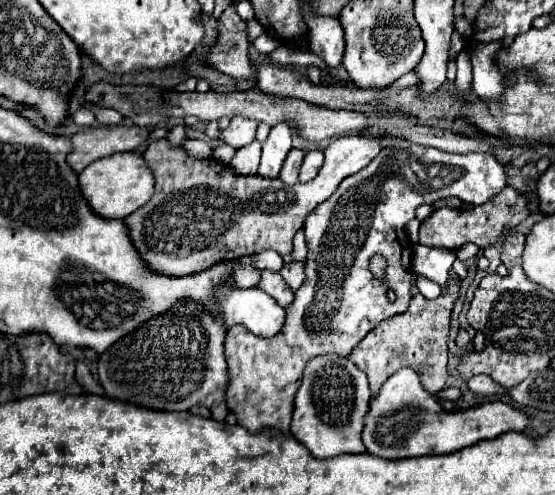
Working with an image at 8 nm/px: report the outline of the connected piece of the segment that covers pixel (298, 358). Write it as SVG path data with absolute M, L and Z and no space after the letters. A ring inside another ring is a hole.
M404 141L400 147L384 147L364 169L360 169L358 173L346 177L338 189L332 193L332 197L328 201L324 201L322 205L318 205L318 209L314 213L310 213L310 217L306 217L304 221L304 233L306 233L306 247L308 247L308 257L306 257L306 281L302 283L302 287L296 291L296 297L292 301L290 307L286 307L286 323L282 327L282 331L270 339L262 339L255 336L248 331L246 327L238 325L238 327L232 327L228 333L226 333L226 361L228 361L228 373L230 373L230 383L228 383L228 389L226 389L226 403L228 403L228 409L238 417L238 425L242 425L244 429L248 429L250 433L260 433L260 431L270 431L270 433L280 433L280 435L290 435L290 417L294 413L294 393L298 391L298 385L302 383L302 373L304 373L304 367L310 359L318 357L318 355L338 355L338 357L348 357L350 351L366 337L368 331L372 331L380 321L392 317L392 315L398 315L398 313L404 313L408 309L408 303L412 299L412 243L408 239L408 233L406 233L406 223L410 219L416 217L416 209L420 205L432 205L436 199L444 199L444 197L458 197L466 203L472 203L472 205L480 205L480 203L486 203L488 199L492 199L494 195L498 195L502 189L506 187L506 175L504 175L504 169L502 165L498 163L498 159L492 155L492 153L464 153L464 155L452 155L452 153L444 153L444 151L438 151L434 147L422 147L422 145L416 145L416 143L410 143L410 141ZM380 253L386 261L388 261L388 267L386 267L386 283L378 281L370 271L368 271L368 259L372 255ZM388 289L394 289L396 293L396 301L390 303L388 297L386 297L386 291Z

